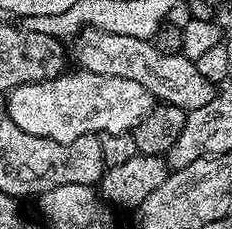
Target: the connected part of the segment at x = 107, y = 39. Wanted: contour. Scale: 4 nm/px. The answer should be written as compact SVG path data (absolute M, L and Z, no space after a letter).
M83 29L73 38L72 57L79 61L87 73L130 79L144 87L159 102L175 105L187 111L212 103L216 87L181 52L165 53L154 46L153 40L132 39L132 35L112 35L98 29Z

